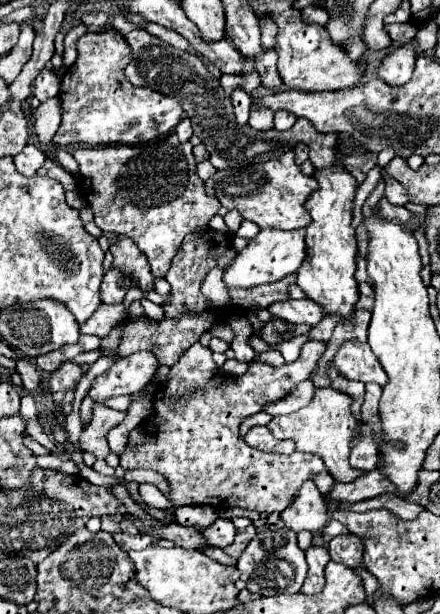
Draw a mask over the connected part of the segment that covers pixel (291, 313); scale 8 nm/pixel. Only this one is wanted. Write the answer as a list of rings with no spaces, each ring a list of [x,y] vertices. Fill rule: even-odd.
[[[313,300],[277,302],[277,304],[269,306],[269,312],[291,324],[311,324],[311,326],[315,326],[325,316],[325,308],[321,308]]]

